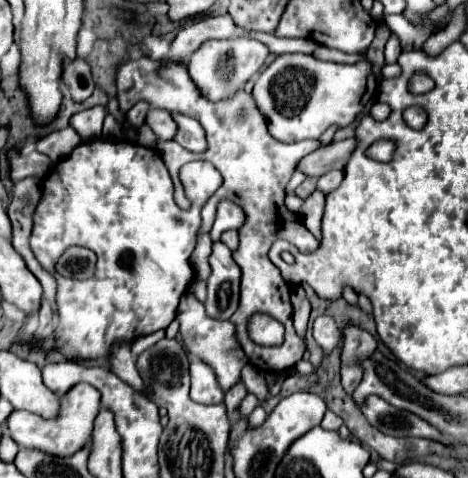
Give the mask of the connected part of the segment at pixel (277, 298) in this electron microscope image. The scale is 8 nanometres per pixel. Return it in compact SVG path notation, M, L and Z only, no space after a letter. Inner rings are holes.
M140 57L136 61L134 59L126 61L118 69L120 111L126 113L134 103L138 103L142 99L150 101L158 109L178 111L182 115L194 117L206 129L206 137L208 137L208 151L206 153L189 152L173 140L157 143L157 136L145 122L137 129L138 142L143 146L151 147L157 144L157 150L162 155L162 159L174 179L174 185L176 185L176 203L182 209L188 209L190 201L188 201L182 181L180 181L180 167L191 161L202 160L210 161L220 171L224 183L204 203L202 213L208 213L208 215L216 213L218 201L232 199L238 205L242 205L242 209L246 211L246 217L248 217L246 225L238 231L240 233L240 247L238 247L238 251L234 251L234 259L242 267L242 291L240 291L240 307L232 315L230 321L236 323L238 339L240 339L252 365L254 365L254 361L262 361L272 371L282 371L282 369L294 367L294 363L302 359L302 355L306 351L306 343L294 331L294 325L292 325L294 309L292 309L292 301L290 301L290 289L288 289L286 281L282 279L280 271L268 259L268 251L276 239L286 239L286 241L294 243L302 253L314 253L320 247L320 241L302 223L298 223L296 213L288 211L284 205L284 189L294 173L296 163L304 155L320 149L322 147L320 141L302 141L302 143L292 143L292 145L276 141L268 133L266 119L258 111L252 95L240 91L238 95L234 95L234 99L226 99L222 103L210 103L208 99L202 99L202 95L198 95L198 87L194 87L194 81L190 79L186 67L176 65L176 63L162 67L160 61ZM254 313L266 313L266 315L278 319L286 327L286 337L280 347L260 347L250 339L248 321Z

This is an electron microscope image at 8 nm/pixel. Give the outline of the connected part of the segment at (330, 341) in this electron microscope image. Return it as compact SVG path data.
M328 315L316 317L312 331L314 331L314 339L316 339L316 343L324 349L324 353L326 353L326 351L332 351L332 349L336 347L338 339L340 339L340 331L338 331L334 319L328 317Z

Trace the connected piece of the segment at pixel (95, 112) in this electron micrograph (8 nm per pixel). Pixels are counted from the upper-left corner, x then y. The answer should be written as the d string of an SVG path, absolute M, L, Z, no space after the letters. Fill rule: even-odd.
M96 106L73 115L69 124L78 131L78 135L84 141L90 141L90 139L98 139L101 137L102 125L106 115L106 108Z

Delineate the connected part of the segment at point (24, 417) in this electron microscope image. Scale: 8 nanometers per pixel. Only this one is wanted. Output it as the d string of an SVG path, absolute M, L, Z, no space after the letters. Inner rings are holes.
M78 383L74 385L64 397L62 397L62 407L60 415L54 421L44 421L42 417L28 413L28 411L12 411L10 417L6 419L10 437L26 449L42 449L46 453L58 455L58 457L70 457L78 449L82 449L92 435L92 423L100 411L100 393L96 387L88 383Z

